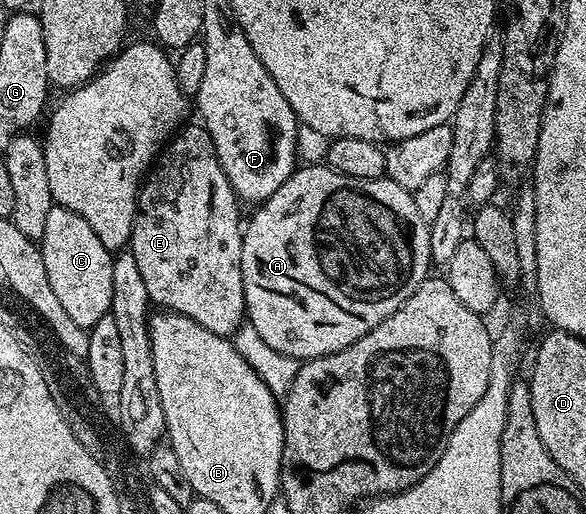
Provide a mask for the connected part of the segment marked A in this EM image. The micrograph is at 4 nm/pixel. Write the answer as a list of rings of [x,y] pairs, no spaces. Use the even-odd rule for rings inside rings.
[[[307,163],[296,168],[289,180],[281,183],[281,187],[273,191],[270,199],[262,202],[256,209],[259,210],[252,215],[251,222],[246,222],[241,247],[245,317],[253,327],[253,331],[257,331],[257,335],[261,335],[261,339],[265,339],[265,343],[269,343],[273,351],[294,357],[300,363],[311,361],[314,357],[333,355],[357,343],[361,335],[373,331],[377,323],[389,319],[389,315],[393,315],[393,311],[397,311],[397,307],[401,307],[401,303],[405,303],[405,299],[409,299],[409,295],[413,295],[413,291],[417,291],[419,284],[427,280],[432,272],[433,266],[429,251],[430,224],[425,219],[421,219],[412,190],[393,183],[385,175],[377,179],[353,179],[349,175],[341,175],[333,171],[325,163]]]

